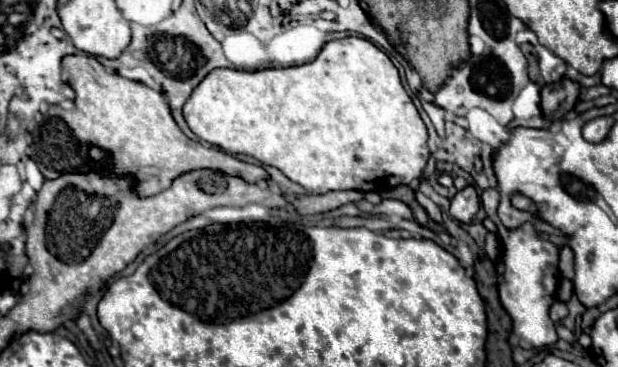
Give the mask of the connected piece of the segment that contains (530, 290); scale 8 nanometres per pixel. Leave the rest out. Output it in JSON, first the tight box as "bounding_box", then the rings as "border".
{"bounding_box":[482,190,560,348],"border":[[[484,190],[482,206],[488,212],[490,220],[498,226],[498,236],[502,242],[502,262],[506,266],[504,282],[500,282],[500,286],[498,286],[500,302],[512,318],[512,332],[516,334],[518,344],[522,348],[550,346],[558,340],[556,328],[554,328],[552,320],[548,318],[548,308],[556,300],[556,288],[558,288],[558,280],[560,280],[558,248],[548,240],[540,240],[532,222],[524,222],[516,230],[504,228],[496,214],[498,204],[500,204],[500,192]]]}

